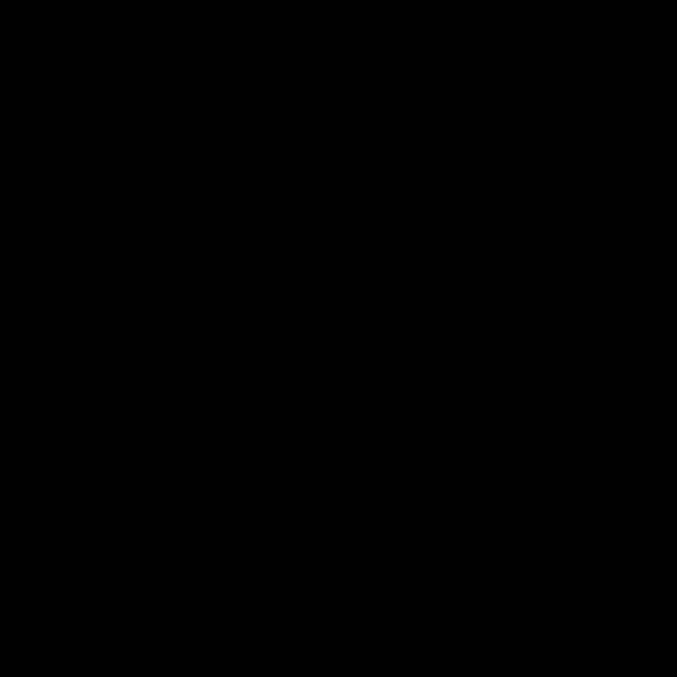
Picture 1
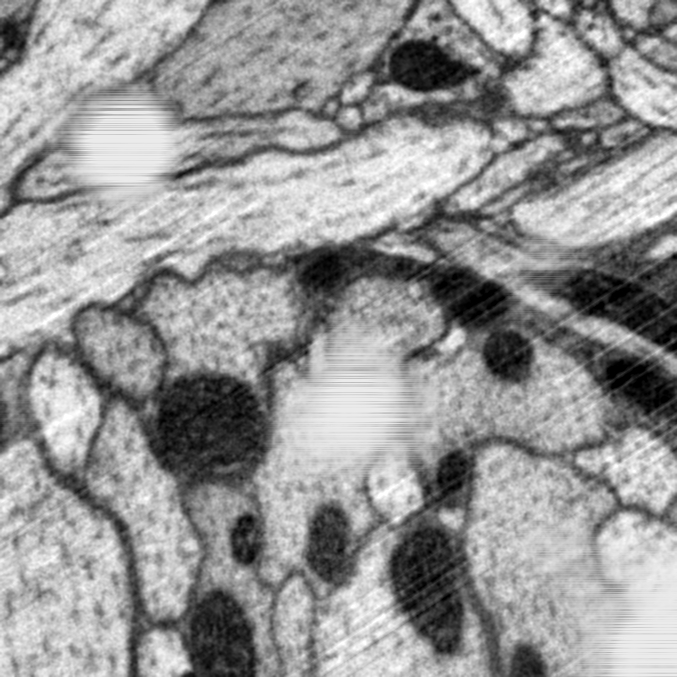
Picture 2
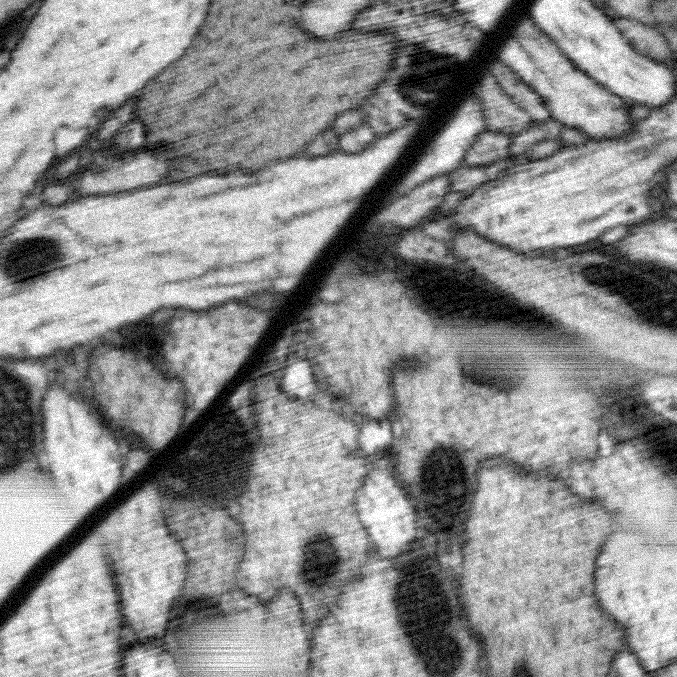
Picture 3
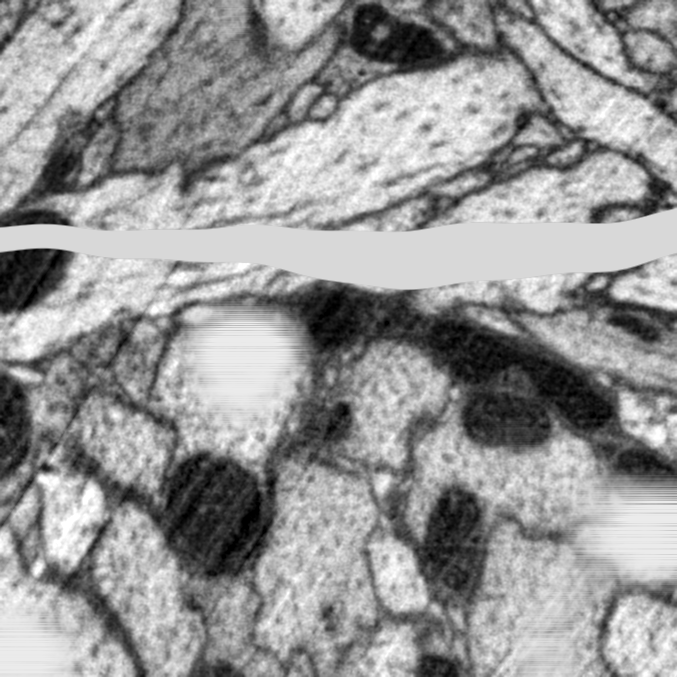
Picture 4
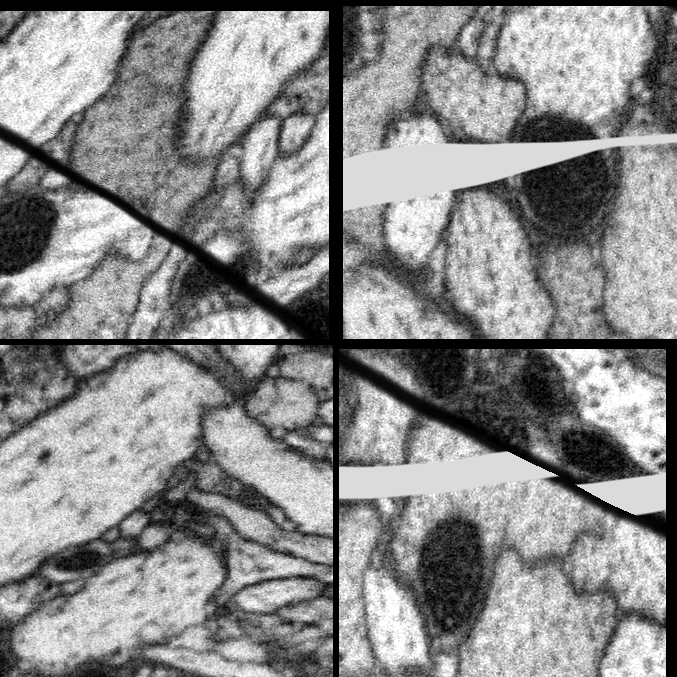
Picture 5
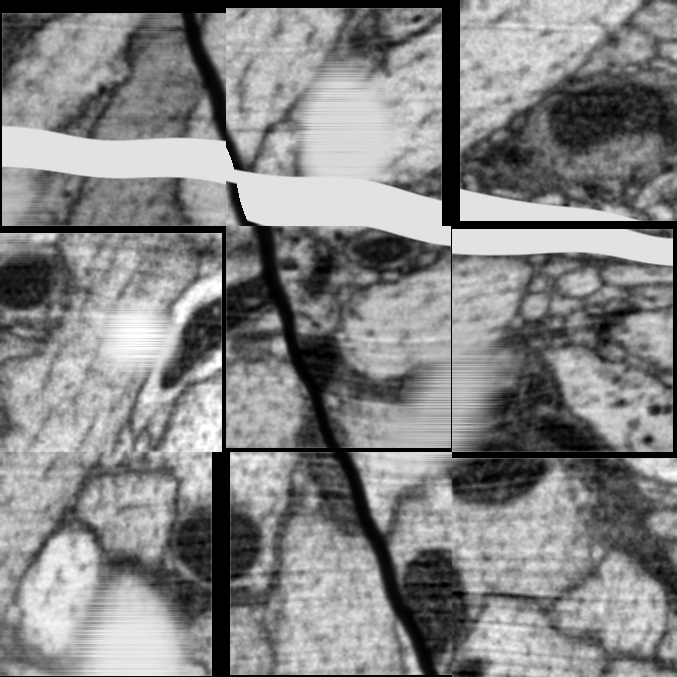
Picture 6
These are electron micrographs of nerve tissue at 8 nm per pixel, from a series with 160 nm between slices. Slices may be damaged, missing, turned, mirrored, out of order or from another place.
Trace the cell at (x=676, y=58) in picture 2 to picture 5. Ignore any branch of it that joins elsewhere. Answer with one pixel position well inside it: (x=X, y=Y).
(x=286, y=404)

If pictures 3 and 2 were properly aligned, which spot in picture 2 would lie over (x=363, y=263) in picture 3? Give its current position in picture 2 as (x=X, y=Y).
(x=385, y=282)

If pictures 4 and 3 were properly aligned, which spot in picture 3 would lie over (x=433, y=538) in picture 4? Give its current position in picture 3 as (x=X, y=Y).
(x=425, y=518)

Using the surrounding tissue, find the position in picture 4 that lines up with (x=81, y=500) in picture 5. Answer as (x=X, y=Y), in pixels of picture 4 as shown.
(x=432, y=140)

